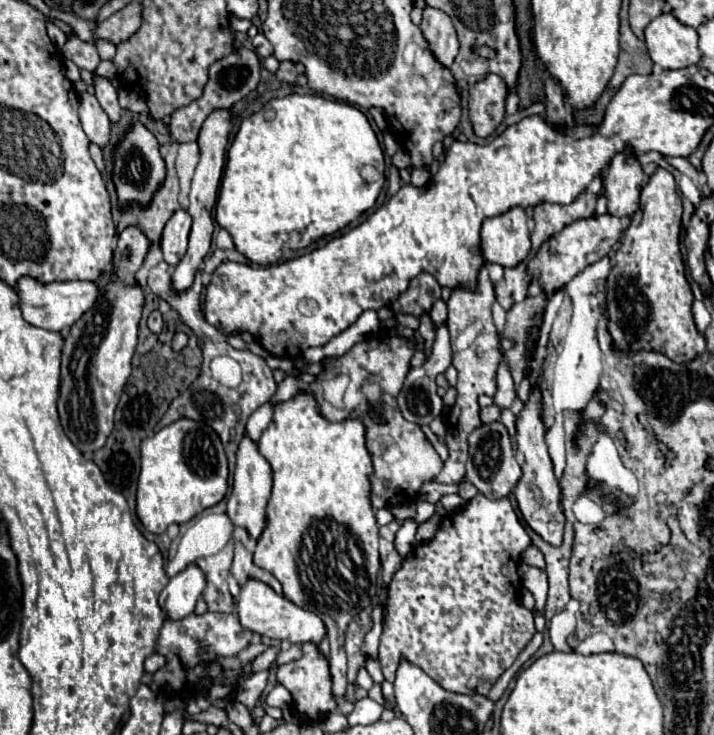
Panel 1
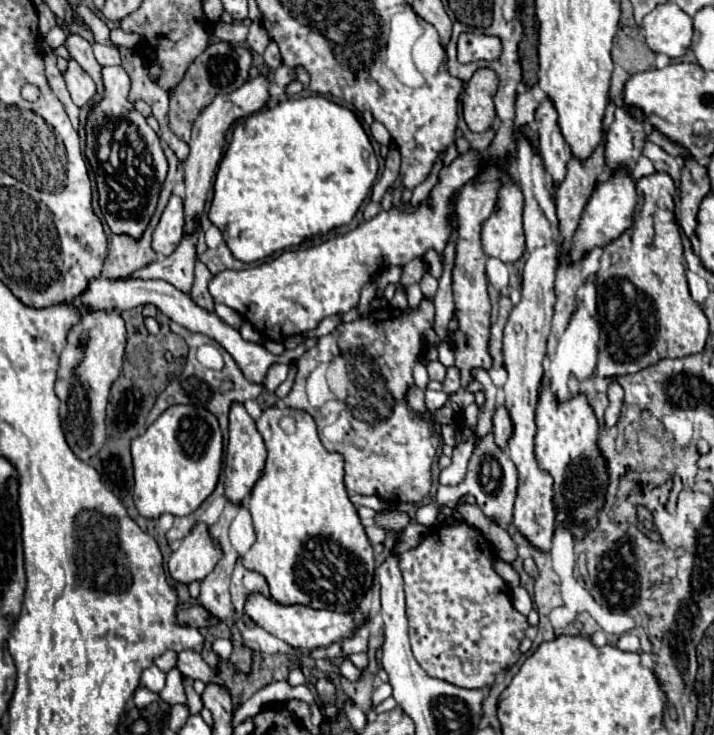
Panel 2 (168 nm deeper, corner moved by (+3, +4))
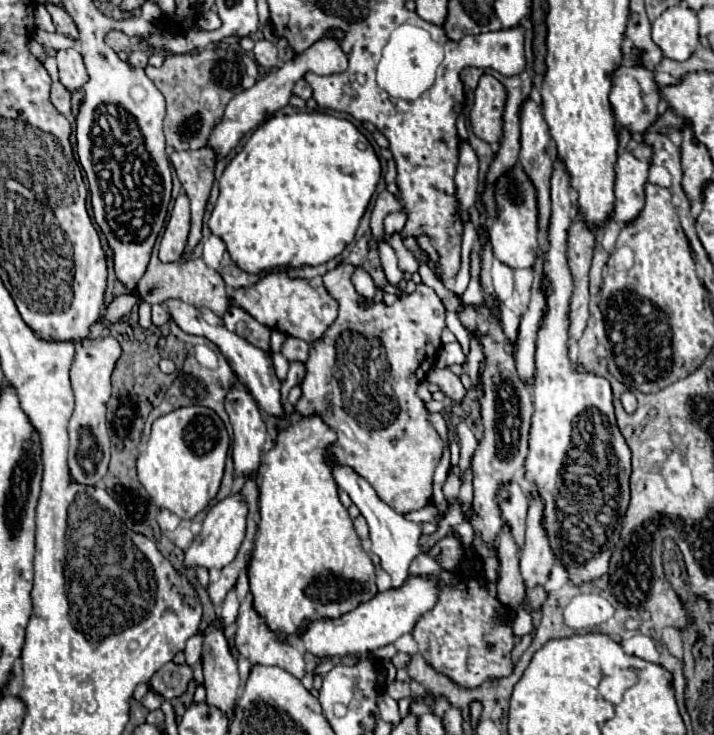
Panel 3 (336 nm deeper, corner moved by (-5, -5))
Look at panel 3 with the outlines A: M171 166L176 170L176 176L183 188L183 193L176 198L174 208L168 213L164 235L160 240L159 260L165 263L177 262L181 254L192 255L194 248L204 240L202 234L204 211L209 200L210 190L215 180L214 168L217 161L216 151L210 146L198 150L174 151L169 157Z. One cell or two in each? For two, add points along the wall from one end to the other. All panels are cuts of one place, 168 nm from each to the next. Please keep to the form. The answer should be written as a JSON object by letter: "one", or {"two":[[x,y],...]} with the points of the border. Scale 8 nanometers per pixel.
{"A":{"two":[[185,192],[190,205],[190,229],[185,243],[185,252]]}}

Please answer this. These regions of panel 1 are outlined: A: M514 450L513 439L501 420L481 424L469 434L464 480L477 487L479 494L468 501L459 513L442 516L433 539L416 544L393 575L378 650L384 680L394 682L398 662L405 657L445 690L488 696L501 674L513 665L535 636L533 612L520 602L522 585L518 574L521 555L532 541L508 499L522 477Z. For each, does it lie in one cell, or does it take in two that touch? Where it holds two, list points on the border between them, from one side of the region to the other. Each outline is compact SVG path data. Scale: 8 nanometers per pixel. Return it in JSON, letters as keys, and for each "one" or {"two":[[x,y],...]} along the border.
{"A":{"two":[[479,494],[490,499],[507,498]]}}

